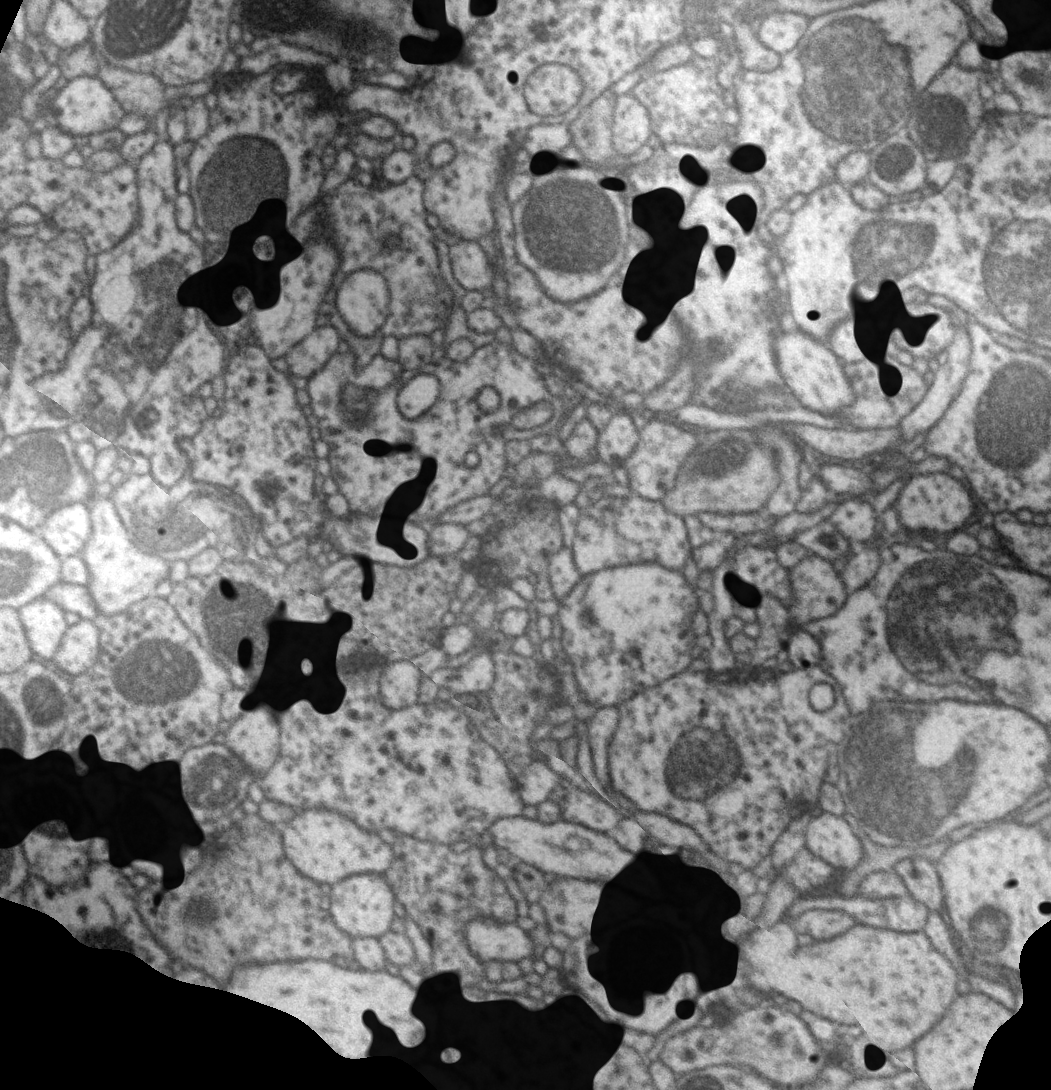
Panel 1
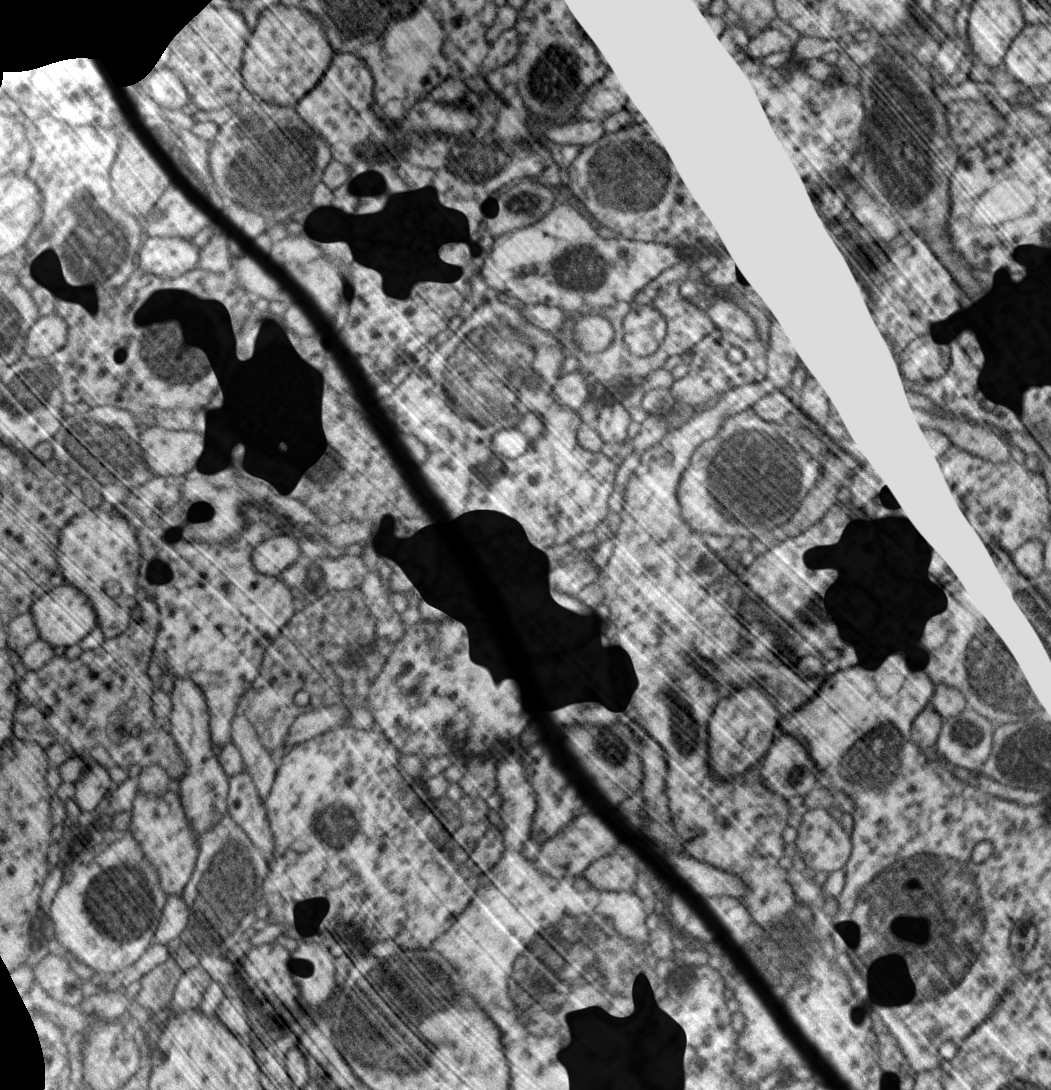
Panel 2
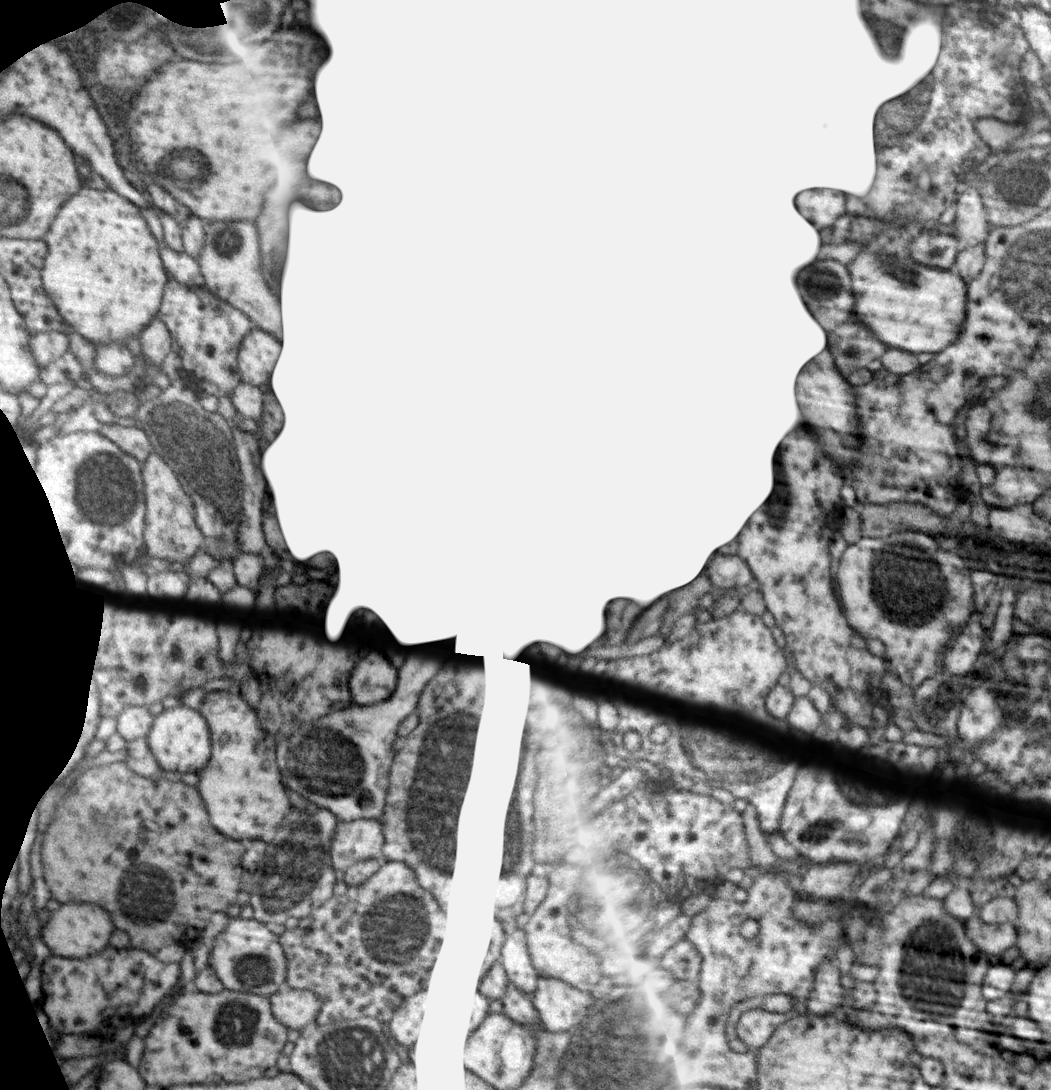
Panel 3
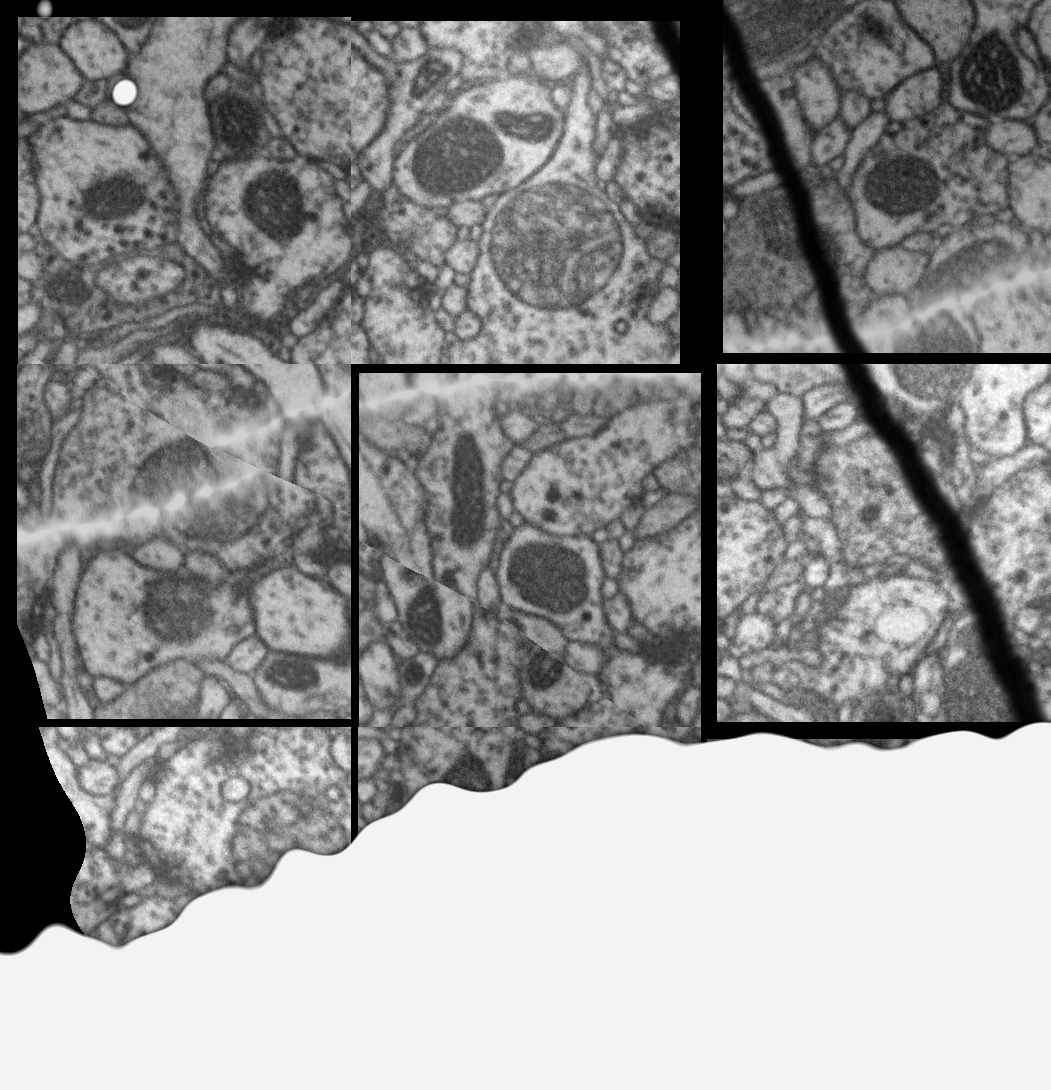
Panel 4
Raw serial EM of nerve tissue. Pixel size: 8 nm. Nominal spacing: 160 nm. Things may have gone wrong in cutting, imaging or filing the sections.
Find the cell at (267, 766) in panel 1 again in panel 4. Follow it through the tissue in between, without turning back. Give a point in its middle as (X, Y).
(893, 271)

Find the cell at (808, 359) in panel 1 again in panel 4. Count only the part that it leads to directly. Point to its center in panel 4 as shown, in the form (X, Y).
(384, 534)

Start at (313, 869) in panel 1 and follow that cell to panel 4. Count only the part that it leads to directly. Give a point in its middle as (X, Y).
(1020, 346)

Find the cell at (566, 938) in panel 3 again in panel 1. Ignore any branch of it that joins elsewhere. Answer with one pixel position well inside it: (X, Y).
(120, 575)

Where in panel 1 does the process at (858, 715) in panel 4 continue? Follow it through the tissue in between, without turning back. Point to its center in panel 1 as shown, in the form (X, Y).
(829, 839)

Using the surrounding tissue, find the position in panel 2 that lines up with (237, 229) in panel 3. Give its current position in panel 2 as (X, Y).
(343, 1076)

